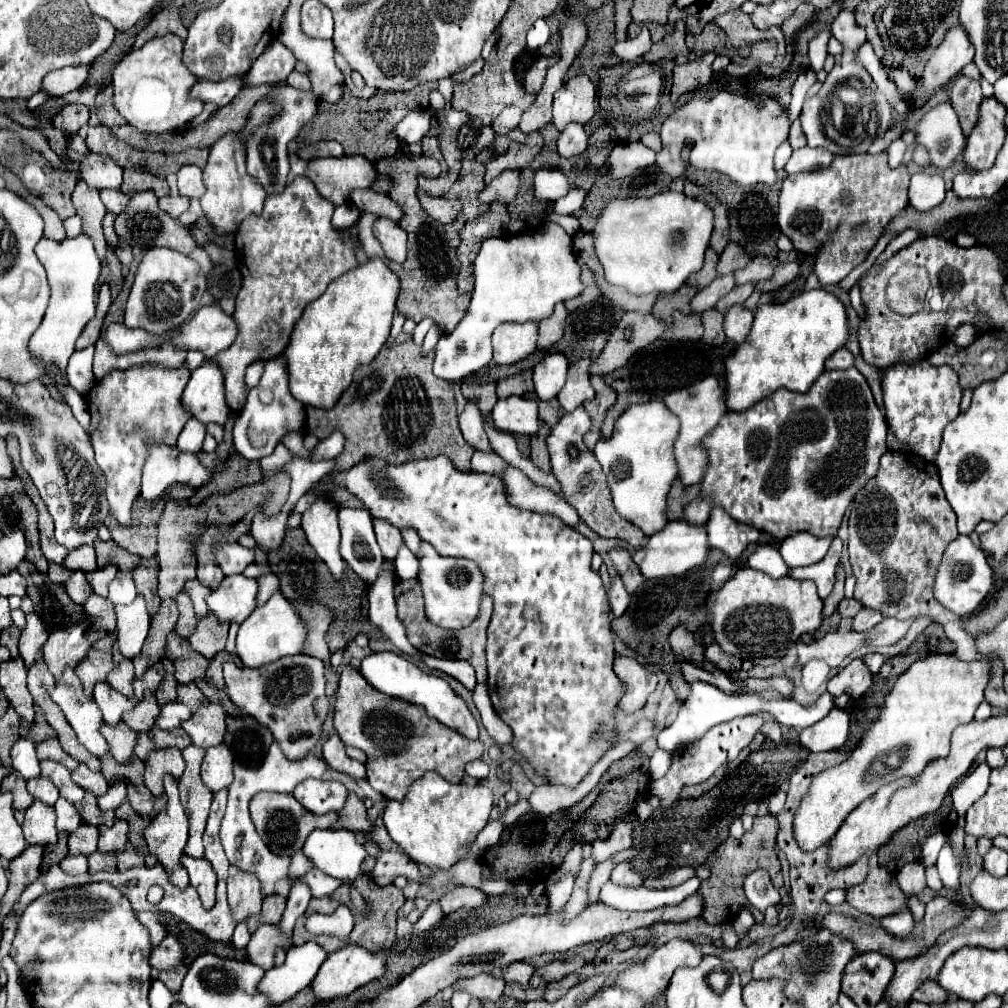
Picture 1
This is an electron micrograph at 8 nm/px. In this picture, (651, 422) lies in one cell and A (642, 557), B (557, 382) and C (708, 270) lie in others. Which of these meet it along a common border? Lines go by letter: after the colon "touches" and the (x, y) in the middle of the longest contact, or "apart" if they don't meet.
A: touches (657, 531)
B: apart
C: apart

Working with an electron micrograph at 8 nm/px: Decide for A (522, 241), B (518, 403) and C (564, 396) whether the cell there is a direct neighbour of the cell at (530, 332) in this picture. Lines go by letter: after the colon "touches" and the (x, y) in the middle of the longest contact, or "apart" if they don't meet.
A: touches (502, 323)
B: apart
C: apart

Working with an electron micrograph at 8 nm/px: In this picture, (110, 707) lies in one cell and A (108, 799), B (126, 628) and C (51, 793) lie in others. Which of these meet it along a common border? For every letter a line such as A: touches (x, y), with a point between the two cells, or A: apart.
A: apart
B: apart
C: apart

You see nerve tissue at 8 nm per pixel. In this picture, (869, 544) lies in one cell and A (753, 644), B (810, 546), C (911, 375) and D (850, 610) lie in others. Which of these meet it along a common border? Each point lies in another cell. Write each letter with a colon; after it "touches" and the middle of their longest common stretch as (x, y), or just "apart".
A: apart
B: apart
C: touches (918, 454)
D: touches (858, 602)

